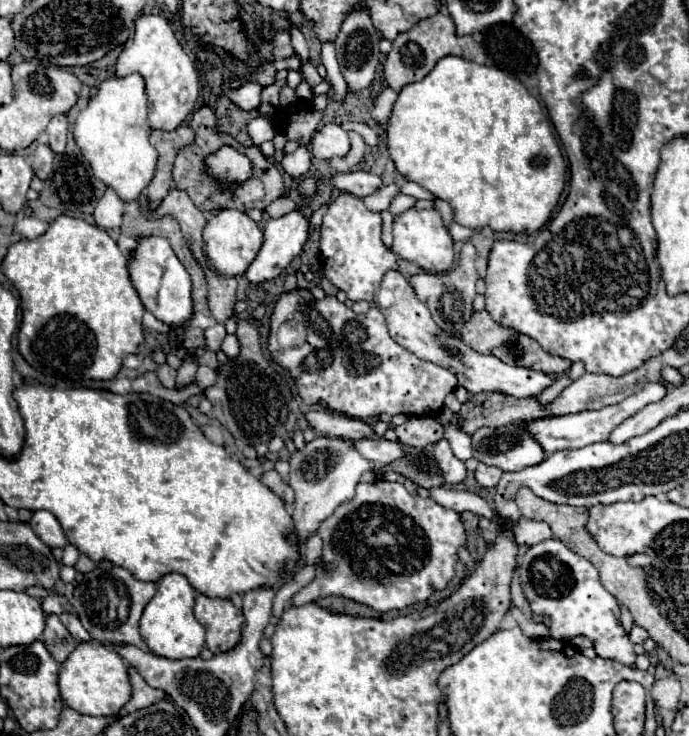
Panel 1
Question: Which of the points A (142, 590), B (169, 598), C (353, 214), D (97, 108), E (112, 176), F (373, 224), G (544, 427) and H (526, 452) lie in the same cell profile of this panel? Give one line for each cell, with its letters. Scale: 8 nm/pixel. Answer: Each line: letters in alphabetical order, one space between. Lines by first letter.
A
B
C F
D E
G
H

